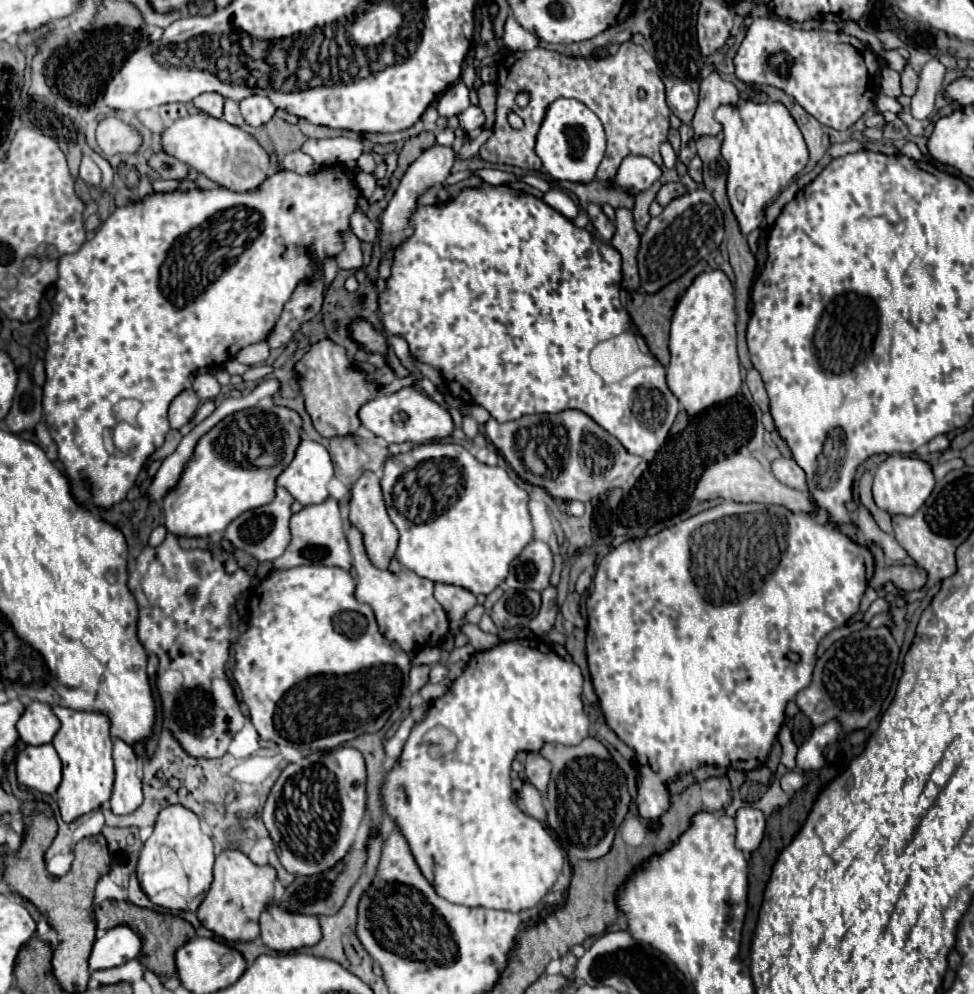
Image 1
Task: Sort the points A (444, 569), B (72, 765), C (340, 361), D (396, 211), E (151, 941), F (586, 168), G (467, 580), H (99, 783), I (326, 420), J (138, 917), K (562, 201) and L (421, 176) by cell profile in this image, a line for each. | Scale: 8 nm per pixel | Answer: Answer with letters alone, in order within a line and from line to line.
A G
B H
C I
D L
E J
F
K

